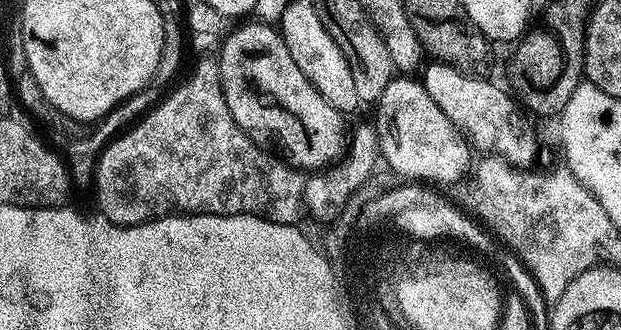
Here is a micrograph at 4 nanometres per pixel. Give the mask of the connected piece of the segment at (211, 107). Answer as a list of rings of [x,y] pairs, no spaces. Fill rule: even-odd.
[[[201,59],[193,67],[193,72],[186,77],[185,83],[181,83],[157,108],[141,115],[124,133],[118,134],[109,143],[95,164],[95,178],[97,177],[97,207],[96,210],[104,215],[111,223],[120,223],[123,227],[130,227],[132,223],[146,223],[149,219],[155,219],[170,213],[184,213],[186,215],[254,215],[267,221],[287,223],[290,225],[298,222],[297,215],[305,215],[305,181],[306,176],[292,163],[270,153],[266,148],[260,147],[250,135],[243,133],[231,117],[231,109],[227,109],[227,101],[223,97],[223,85],[221,84],[221,70],[217,59]]]

